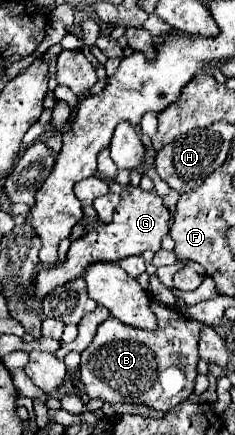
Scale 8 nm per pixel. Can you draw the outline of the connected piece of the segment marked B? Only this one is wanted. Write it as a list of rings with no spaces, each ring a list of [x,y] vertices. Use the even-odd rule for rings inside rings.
[[[151,301],[151,311],[157,315],[157,329],[147,331],[147,329],[137,329],[137,327],[127,327],[115,317],[105,319],[91,345],[81,353],[81,381],[85,383],[85,391],[91,399],[101,399],[105,403],[141,403],[151,409],[159,411],[169,411],[175,405],[183,403],[191,393],[197,377],[197,343],[199,343],[199,333],[203,329],[203,323],[191,321],[179,311],[165,307],[157,301]]]

